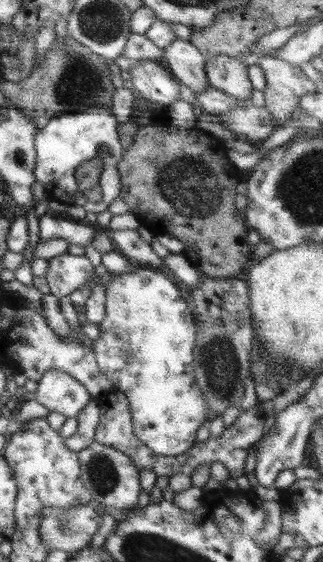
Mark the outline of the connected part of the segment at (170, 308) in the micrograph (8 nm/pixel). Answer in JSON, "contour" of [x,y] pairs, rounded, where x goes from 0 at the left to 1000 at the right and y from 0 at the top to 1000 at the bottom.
{"contour":[[[415,468],[412,473],[418,475],[415,484],[384,488],[344,486],[344,502],[328,507],[325,566],[300,577],[307,582],[307,600],[288,607],[282,621],[291,625],[307,657],[347,680],[347,694],[372,698],[396,712],[409,737],[412,769],[424,781],[437,783],[452,795],[461,795],[461,801],[474,802],[474,808],[492,811],[548,811],[582,802],[601,792],[610,767],[616,767],[625,756],[644,754],[644,733],[632,721],[632,708],[604,683],[601,671],[598,616],[604,616],[607,605],[607,582],[598,573],[598,560],[582,552],[576,536],[560,528],[560,516],[505,484],[492,479],[467,479],[467,475],[437,475],[437,472]]]}

